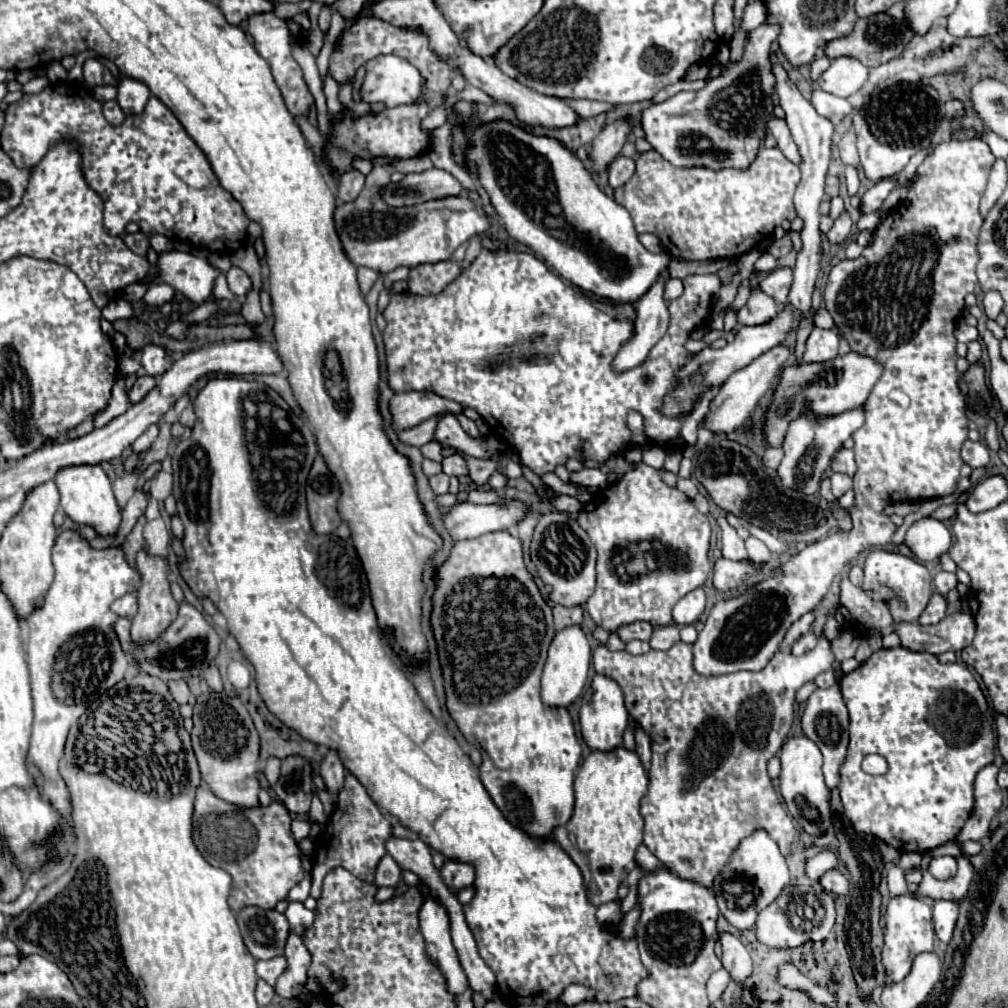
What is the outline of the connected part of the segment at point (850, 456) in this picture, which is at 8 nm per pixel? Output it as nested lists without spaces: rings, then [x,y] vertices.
[[[840,448],[838,454],[832,460],[832,468],[856,468],[854,452],[852,450],[846,450],[846,448]]]

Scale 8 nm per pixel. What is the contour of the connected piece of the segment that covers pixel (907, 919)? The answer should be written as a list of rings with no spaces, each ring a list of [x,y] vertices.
[[[906,894],[892,898],[884,914],[884,950],[882,950],[882,964],[886,968],[888,980],[890,982],[902,980],[906,972],[910,972],[910,956],[914,956],[914,952],[932,950],[932,944],[934,944],[932,908]]]

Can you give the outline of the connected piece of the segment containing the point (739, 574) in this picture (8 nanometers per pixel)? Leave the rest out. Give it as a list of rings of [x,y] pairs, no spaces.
[[[720,558],[720,560],[716,560],[716,566],[714,566],[714,586],[716,586],[716,590],[722,590],[722,592],[734,590],[752,572],[754,572],[754,568],[748,562],[734,562],[728,558]]]

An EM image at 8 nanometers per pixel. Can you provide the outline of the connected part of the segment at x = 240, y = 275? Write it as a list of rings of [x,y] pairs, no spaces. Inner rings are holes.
[[[232,266],[232,268],[228,270],[226,278],[228,278],[230,290],[232,290],[238,298],[244,298],[244,296],[252,290],[252,280],[250,280],[250,276],[248,276],[242,268],[238,268],[238,266]]]

